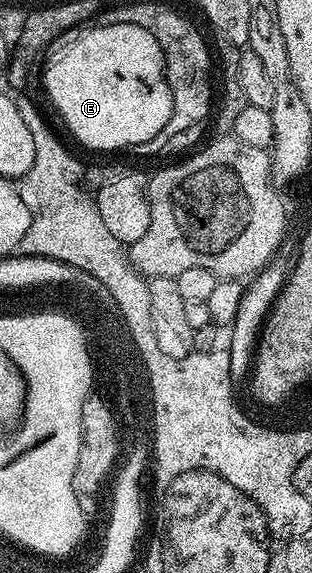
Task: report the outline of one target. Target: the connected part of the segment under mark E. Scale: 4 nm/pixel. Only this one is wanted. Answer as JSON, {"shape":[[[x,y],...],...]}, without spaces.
{"shape":[[[94,22],[89,26],[70,28],[60,34],[58,38],[51,42],[50,47],[46,49],[44,67],[40,73],[40,84],[41,82],[43,86],[46,87],[46,92],[50,95],[50,100],[54,103],[55,110],[62,115],[63,122],[70,127],[71,134],[74,135],[84,147],[95,148],[98,152],[114,152],[117,148],[134,148],[137,144],[148,143],[149,140],[152,140],[152,142],[157,141],[160,130],[164,130],[164,122],[168,122],[168,118],[172,118],[172,90],[166,81],[164,54],[160,50],[160,42],[156,42],[156,38],[152,38],[152,34],[148,34],[148,30],[144,30],[144,26]]]}

